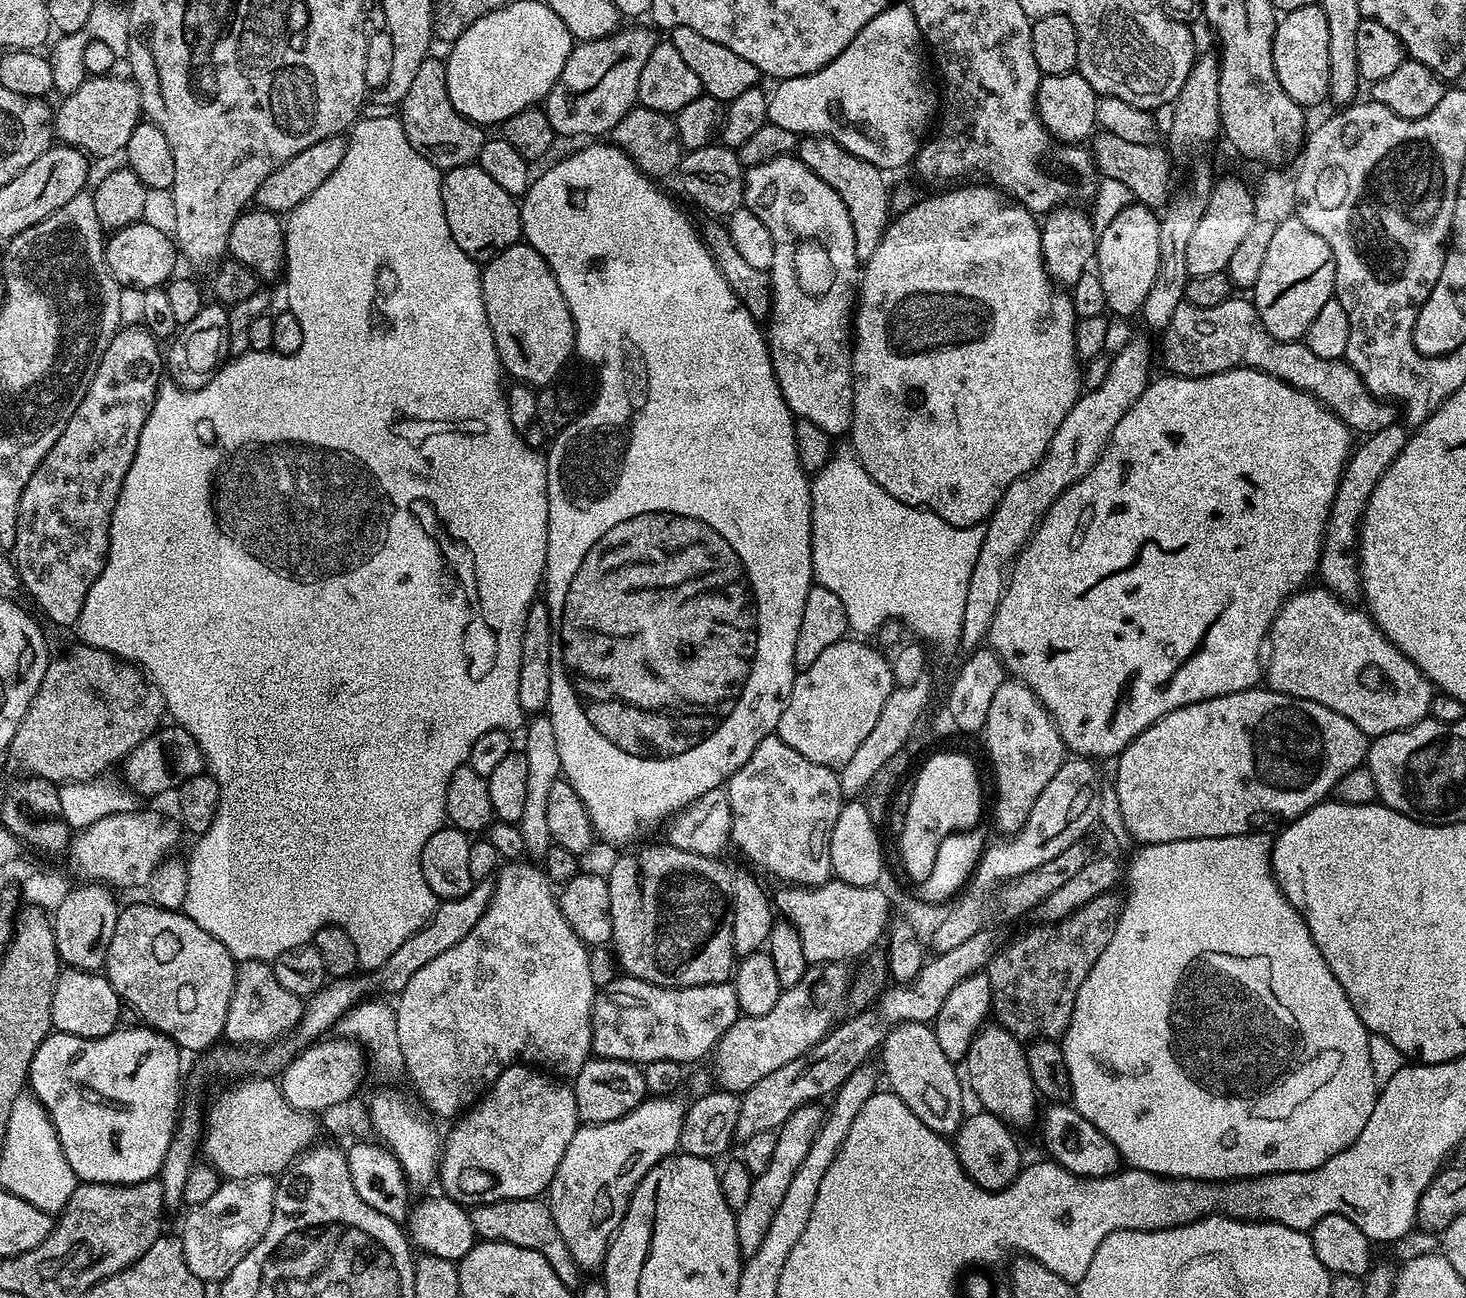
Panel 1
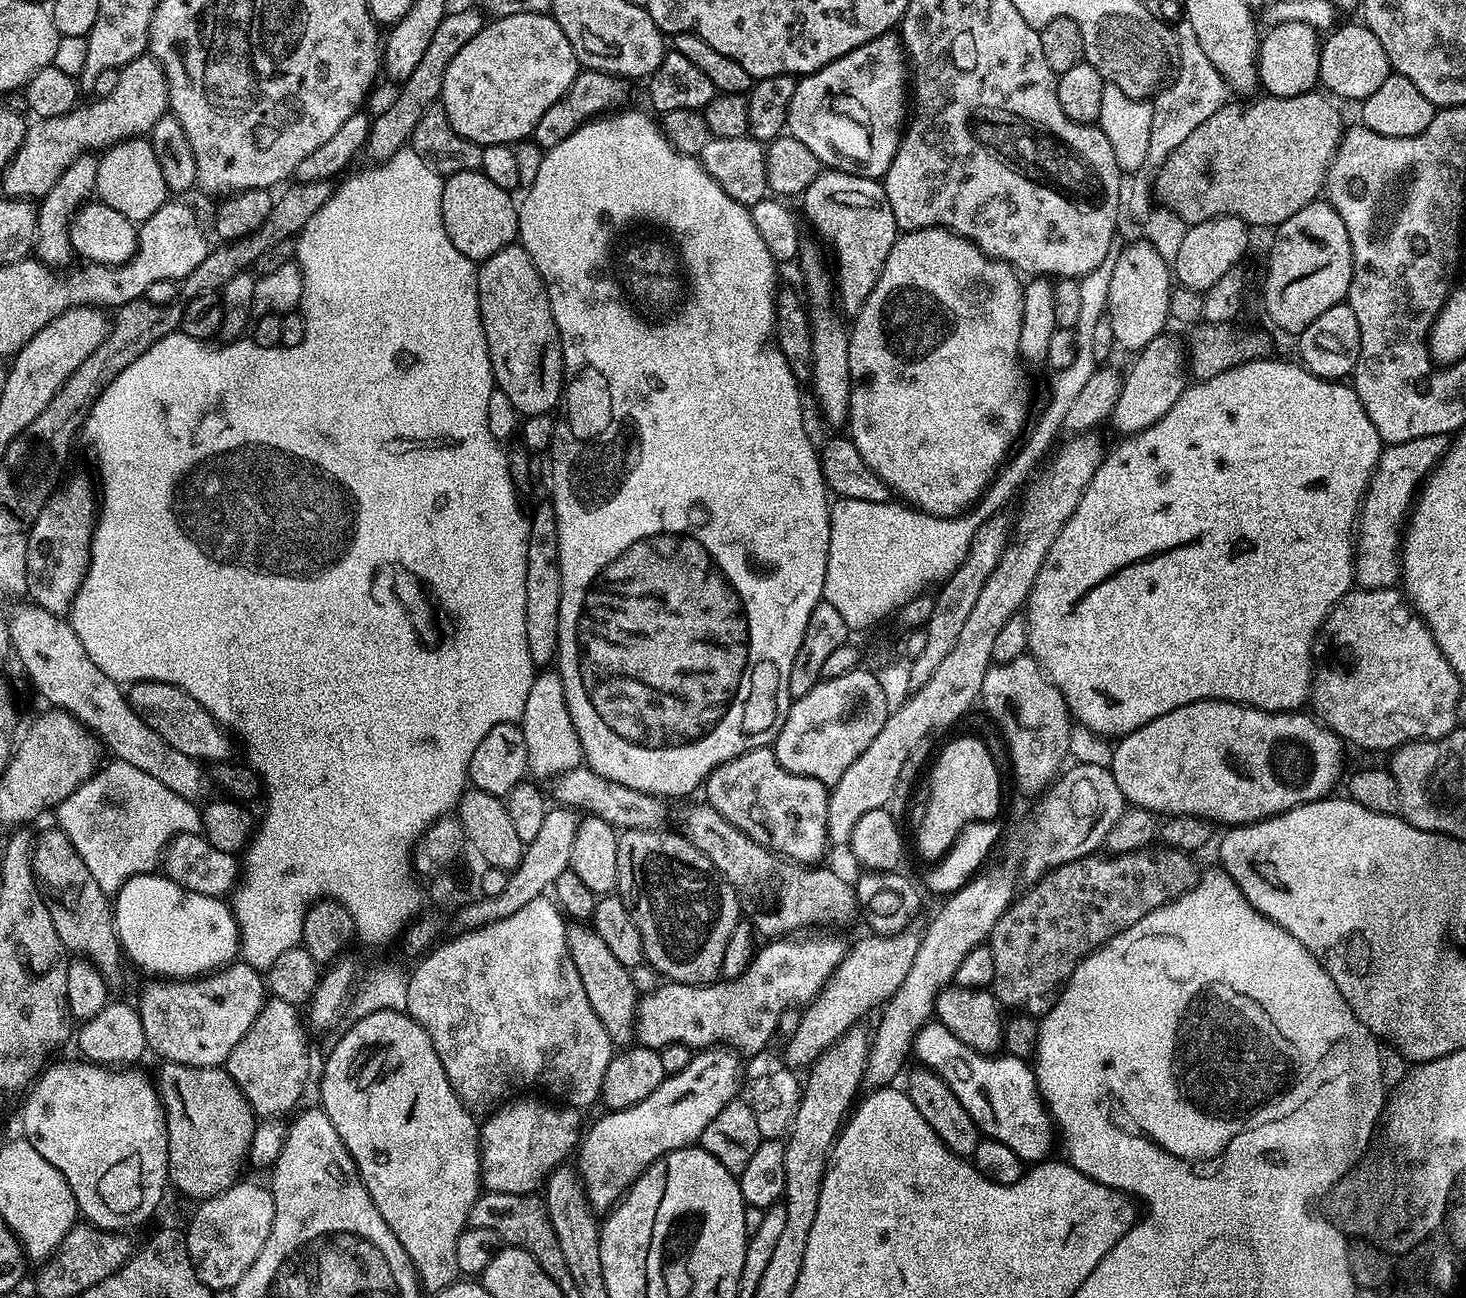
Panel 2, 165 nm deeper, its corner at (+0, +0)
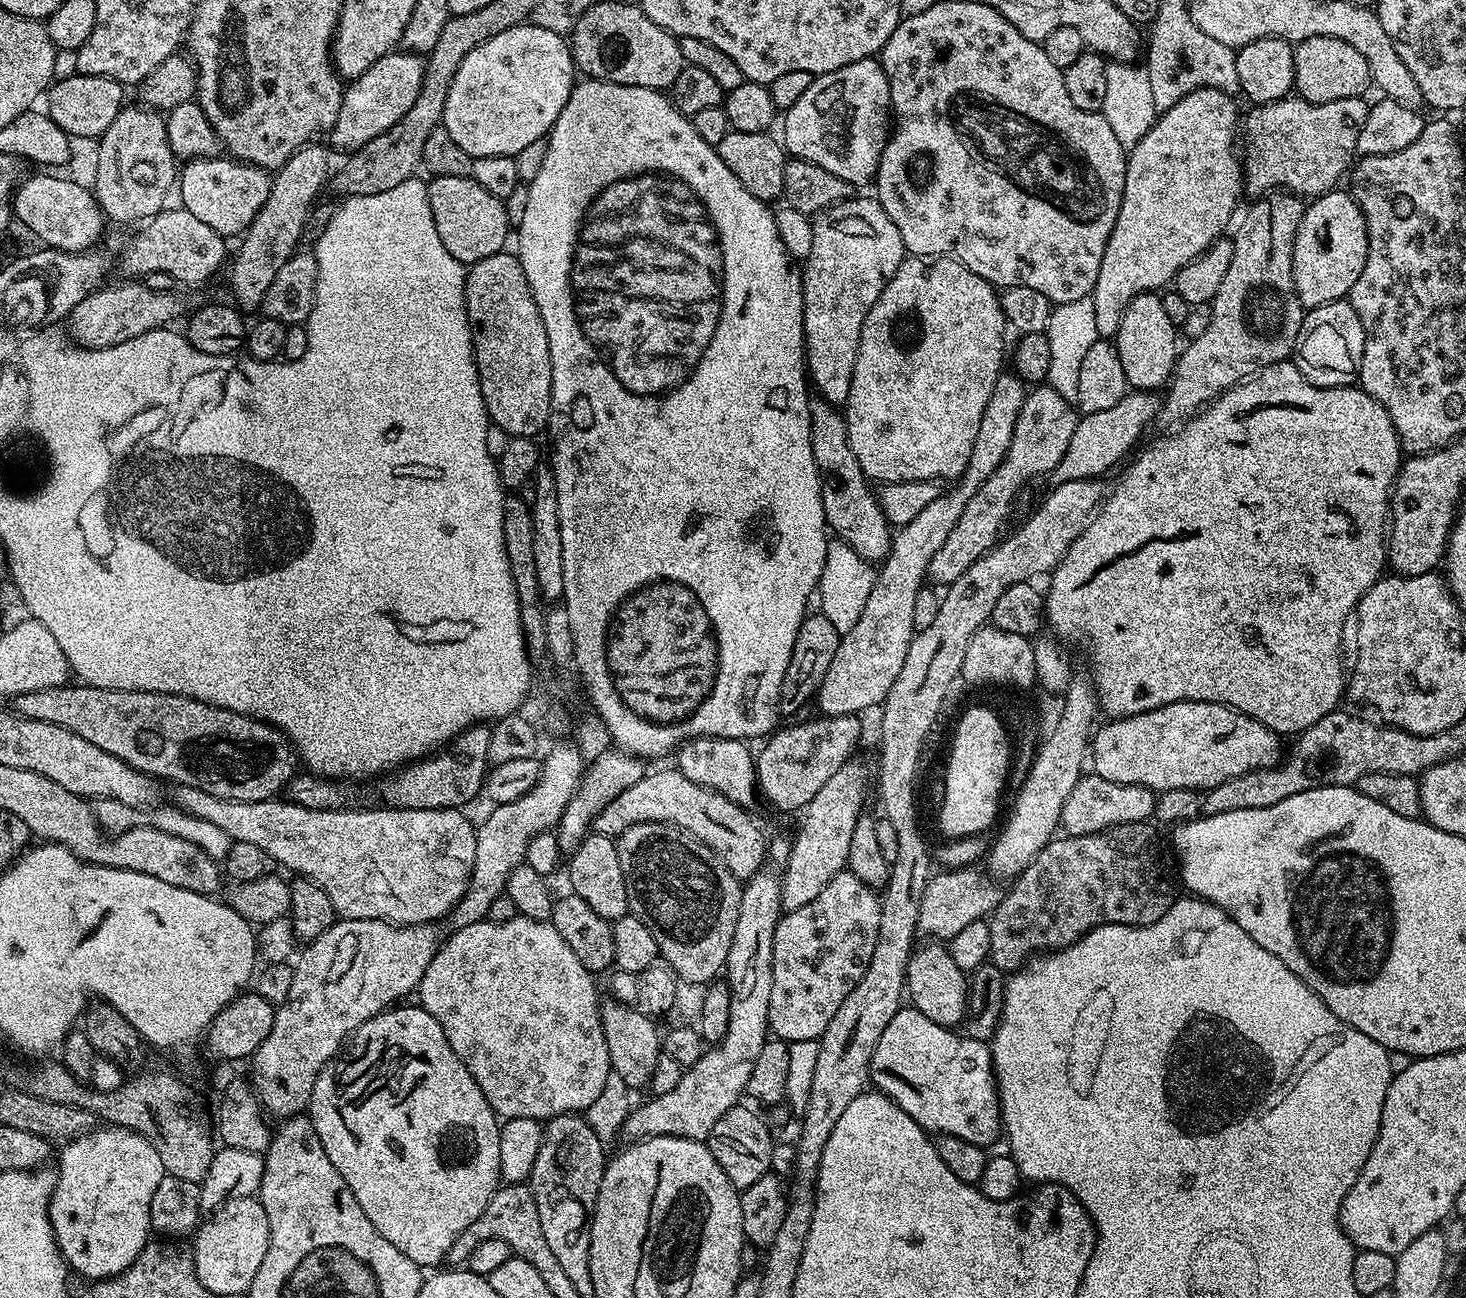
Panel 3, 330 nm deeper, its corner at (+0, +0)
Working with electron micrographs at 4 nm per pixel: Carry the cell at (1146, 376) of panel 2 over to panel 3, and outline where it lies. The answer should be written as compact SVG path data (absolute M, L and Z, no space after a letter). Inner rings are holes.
M1136 390L1121 402L1098 414L1083 415L1075 428L1064 458L1052 473L1053 483L1095 479L1114 467L1136 444L1146 426L1157 419L1162 402L1157 393Z

